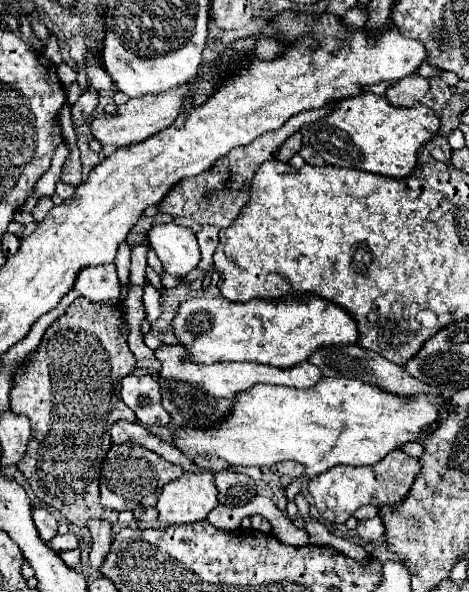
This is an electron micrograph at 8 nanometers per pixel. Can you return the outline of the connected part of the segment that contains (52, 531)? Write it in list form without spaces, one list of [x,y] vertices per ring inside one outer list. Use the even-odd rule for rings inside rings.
[[[35,506],[33,508],[33,522],[35,522],[39,538],[43,538],[43,542],[53,540],[53,536],[57,534],[57,520],[49,510],[45,510],[41,506]]]

